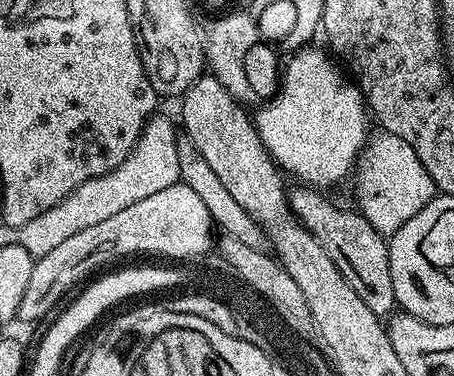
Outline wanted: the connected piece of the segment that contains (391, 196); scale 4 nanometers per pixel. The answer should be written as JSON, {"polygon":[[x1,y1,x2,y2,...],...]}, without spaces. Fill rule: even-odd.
{"polygon":[[383,130,377,131,377,133,377,136,375,133,365,144,364,151,361,152,354,169,356,200,360,203,358,205,360,215,366,217,370,226,374,226,381,236,388,238,406,222,410,222,410,218,414,218,414,214,418,214,418,210,422,210,422,206,431,202,438,193,430,174,426,174,426,166,422,166,422,162,418,162,418,154,414,154,410,142]]}

